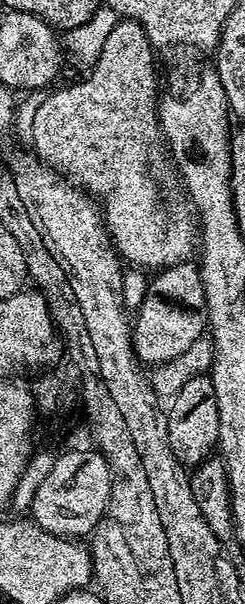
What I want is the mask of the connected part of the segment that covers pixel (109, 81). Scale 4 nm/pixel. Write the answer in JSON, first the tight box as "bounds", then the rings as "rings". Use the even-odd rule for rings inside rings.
{"bounds":[33,18,197,270],"rings":[[[121,18],[113,26],[113,30],[109,30],[109,38],[105,38],[105,46],[101,50],[101,54],[97,58],[95,64],[90,65],[87,80],[79,80],[76,84],[71,84],[68,88],[56,87],[56,92],[48,91],[45,95],[44,101],[37,109],[37,114],[34,115],[33,121],[33,152],[38,156],[44,164],[48,164],[50,168],[55,169],[56,172],[70,178],[78,187],[86,190],[97,201],[102,214],[103,222],[107,229],[107,235],[111,237],[112,244],[115,245],[115,250],[120,257],[128,265],[134,266],[136,269],[162,270],[180,264],[183,261],[190,261],[192,259],[191,251],[196,251],[197,248],[197,228],[187,216],[170,216],[165,212],[163,200],[159,197],[159,188],[155,185],[153,177],[147,173],[147,163],[151,160],[151,148],[155,148],[161,144],[161,129],[159,126],[159,114],[157,111],[157,101],[160,99],[161,92],[158,92],[159,84],[155,81],[155,56],[149,38],[145,34],[145,30],[136,20],[129,20]]]}

